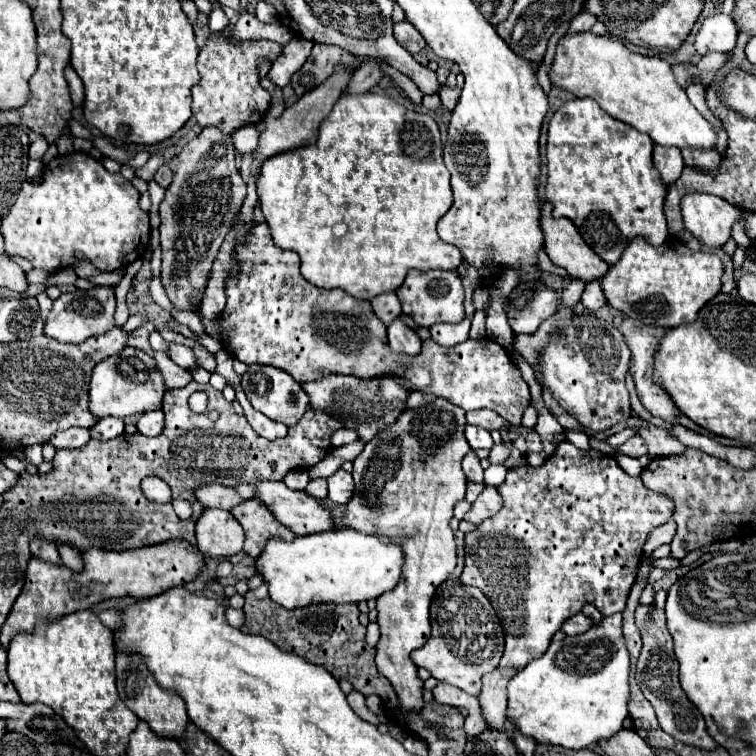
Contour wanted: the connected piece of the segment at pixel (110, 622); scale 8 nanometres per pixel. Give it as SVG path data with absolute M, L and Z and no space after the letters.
M101 610L97 616L103 622L103 626L107 626L111 630L117 628L117 622L119 622L119 612L117 610Z

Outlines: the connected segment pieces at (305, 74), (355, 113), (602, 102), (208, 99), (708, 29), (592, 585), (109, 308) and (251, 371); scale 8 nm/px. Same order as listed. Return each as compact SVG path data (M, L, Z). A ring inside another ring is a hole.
M315 44L313 52L309 56L309 60L293 74L291 78L291 86L295 90L297 96L307 94L309 90L313 90L315 86L319 86L325 78L331 76L333 68L337 64L345 64L351 68L357 68L361 62L365 62L367 58L357 58L351 56L349 52L341 50L339 46L327 46L327 44Z
M377 92L343 94L339 98L339 102L333 106L331 114L323 120L323 124L319 128L319 138L315 144L275 154L275 156L267 158L267 162L263 162L263 166L259 170L259 180L257 180L259 206L261 206L265 220L271 228L275 244L285 250L295 250L301 256L301 274L307 282L311 282L319 288L341 288L361 300L371 300L377 294L397 290L403 284L409 270L421 270L421 272L457 270L459 264L463 262L461 252L455 246L443 242L437 234L437 222L441 216L447 214L447 210L451 208L451 202L453 202L453 194L451 194L451 186L449 186L449 172L443 164L441 150L443 150L443 144L441 144L441 136L439 136L439 126L433 120L433 116L411 112L411 110L403 108L401 104L397 104L393 98L389 98L385 94L377 94Z
M567 32L555 50L549 70L551 84L567 88L573 96L591 96L613 118L651 136L655 144L675 148L715 148L711 124L695 110L677 84L671 64L657 56L631 52L621 40L593 32Z
M231 26L223 34L209 36L205 48L199 52L197 68L201 80L193 86L193 116L201 126L213 124L223 134L233 134L237 128L247 124L257 124L265 118L271 96L259 84L259 60L275 60L281 54L281 46L267 40L235 42L227 38Z
M715 14L709 16L695 38L697 56L711 52L731 52L737 44L737 26L731 16Z
M561 442L555 452L545 460L543 466L539 468L533 468L529 464L525 466L519 466L519 468L511 468L507 472L507 478L505 482L497 488L499 494L503 496L505 500L505 506L493 516L493 518L487 518L485 522L481 522L473 532L465 534L465 568L461 572L461 582L463 584L469 584L469 586L477 586L487 598L489 602L493 604L493 608L497 610L497 616L503 624L503 630L505 630L505 654L501 658L501 664L499 668L515 668L515 670L521 670L525 668L531 660L539 658L545 654L545 650L549 648L551 644L551 638L553 634L561 628L561 624L571 618L573 614L579 614L581 608L589 602L593 604L603 616L611 616L615 612L623 612L625 608L625 600L627 600L627 594L635 582L635 576L637 576L637 568L639 568L639 562L641 562L641 556L643 556L643 546L645 546L645 540L649 536L649 532L661 524L665 524L671 514L673 514L673 502L671 498L663 498L663 494L655 494L653 490L647 490L641 482L641 478L633 478L633 476L627 476L623 472L623 468L615 462L613 456L609 454L603 454L599 450L579 450L575 448L571 442Z
M93 286L87 292L81 292L81 290L67 292L67 294L61 294L53 302L53 310L51 310L47 324L45 324L45 334L49 338L59 340L59 342L79 344L79 342L85 342L91 336L99 336L99 334L109 332L115 326L113 312L115 312L113 286Z
M251 364L247 372L241 376L241 384L247 394L247 400L255 410L259 410L261 414L265 414L275 422L283 422L285 426L297 424L309 406L309 396L305 394L301 382L295 382L291 374L287 374L285 370L277 370L275 366Z

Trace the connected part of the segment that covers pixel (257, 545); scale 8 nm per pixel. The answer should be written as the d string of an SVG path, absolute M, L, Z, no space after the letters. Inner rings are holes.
M247 500L243 506L235 506L235 510L231 510L231 514L237 518L237 522L245 530L247 538L245 538L243 552L247 556L257 558L261 554L265 542L273 536L283 538L283 540L295 538L295 534L287 526L277 522L275 516L271 514L271 510L259 500Z

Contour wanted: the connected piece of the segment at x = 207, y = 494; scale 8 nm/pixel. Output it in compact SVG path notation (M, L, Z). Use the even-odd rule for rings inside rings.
M211 484L211 486L201 486L195 494L199 496L199 502L205 508L223 508L223 510L233 508L233 500L235 500L233 488Z

